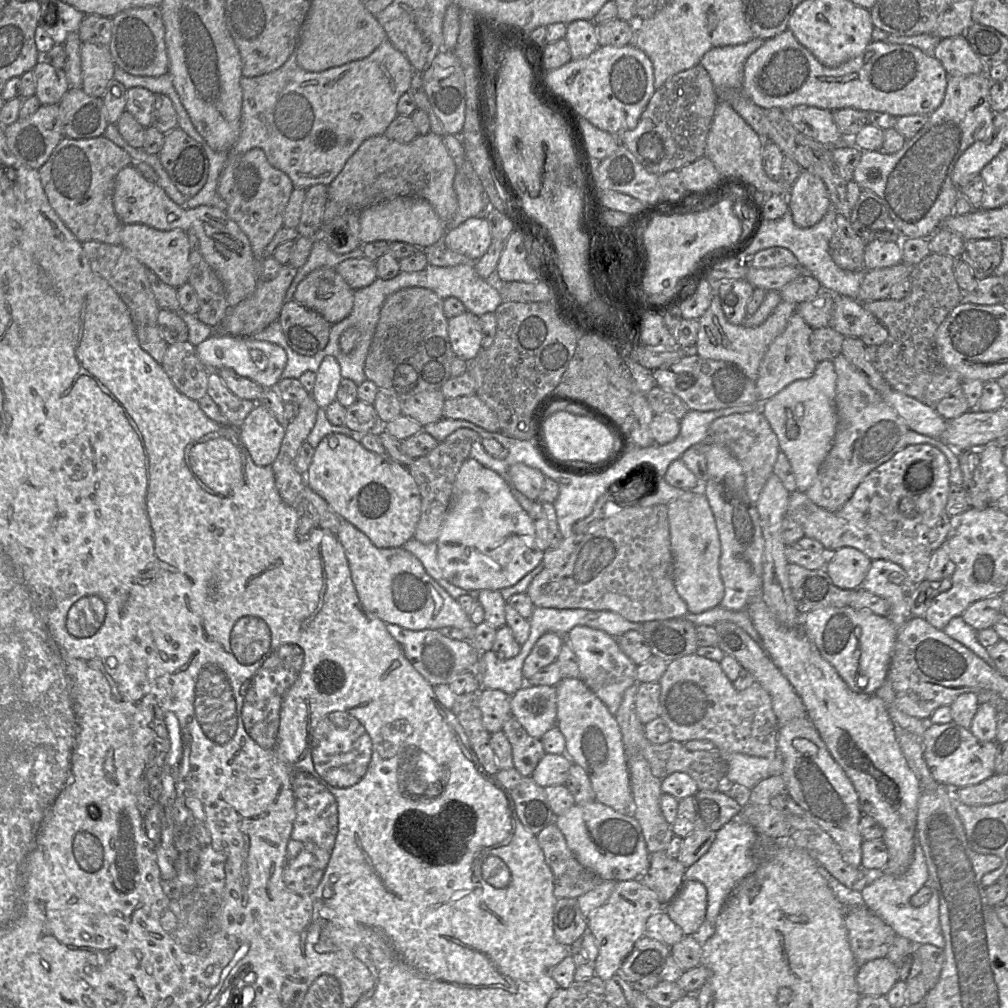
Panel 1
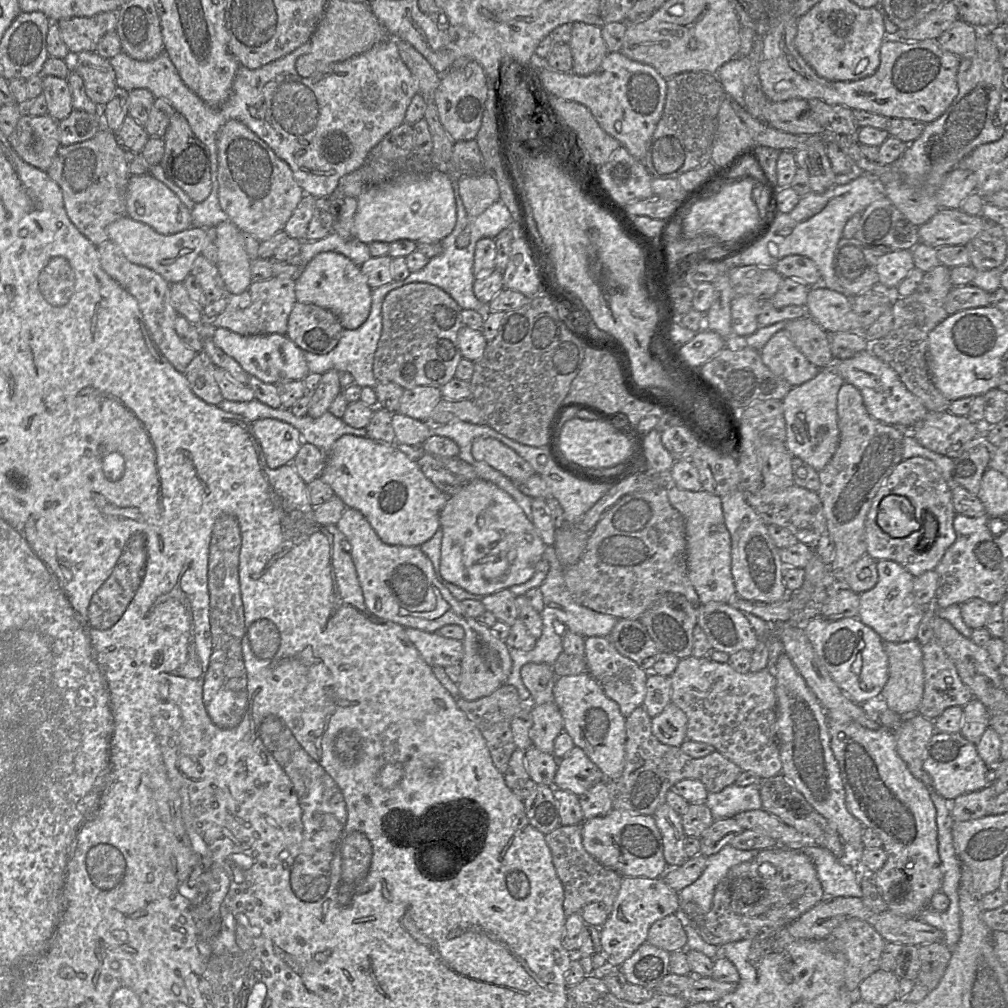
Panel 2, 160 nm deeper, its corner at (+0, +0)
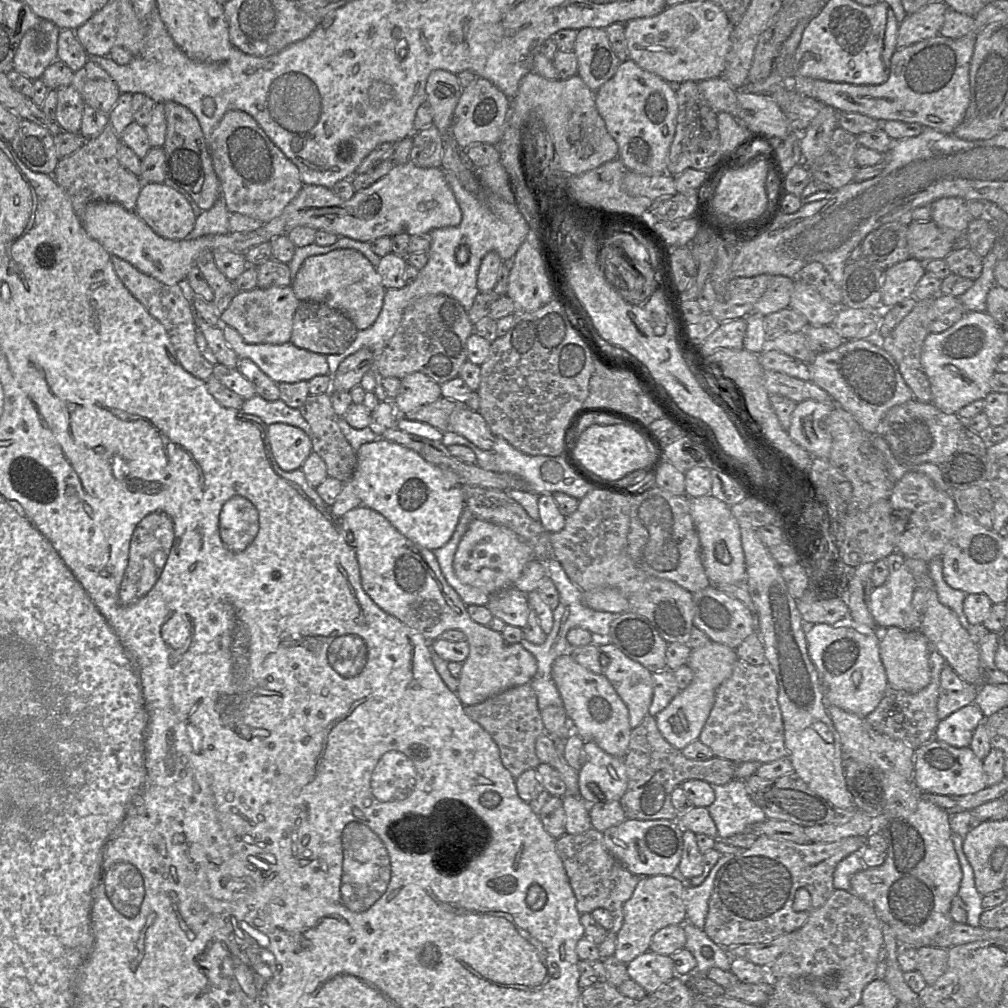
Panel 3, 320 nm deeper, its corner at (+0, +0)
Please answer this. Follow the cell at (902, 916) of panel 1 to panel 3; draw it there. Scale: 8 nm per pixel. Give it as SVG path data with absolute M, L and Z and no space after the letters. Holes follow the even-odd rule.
M952 833L951 838L963 873L957 896L959 896L966 905L966 924L972 927L978 927L980 926L980 916L984 911L982 906L983 896L976 889L973 868L963 851L964 837Z

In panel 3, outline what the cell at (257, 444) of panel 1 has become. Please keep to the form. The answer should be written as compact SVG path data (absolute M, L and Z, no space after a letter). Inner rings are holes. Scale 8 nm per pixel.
M274 423L267 426L267 435L272 454L283 471L301 469L312 452L310 436L299 427Z

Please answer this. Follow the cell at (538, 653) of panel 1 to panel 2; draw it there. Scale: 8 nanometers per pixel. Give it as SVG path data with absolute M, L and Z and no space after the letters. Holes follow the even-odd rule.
M530 662L522 666L520 676L535 705L554 701L553 687L556 682L556 675L552 666L545 663Z

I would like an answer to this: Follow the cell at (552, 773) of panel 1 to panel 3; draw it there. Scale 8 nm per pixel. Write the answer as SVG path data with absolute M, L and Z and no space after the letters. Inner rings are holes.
M594 742L583 745L587 762L578 771L579 796L587 804L619 801L627 789L623 758L603 751Z

